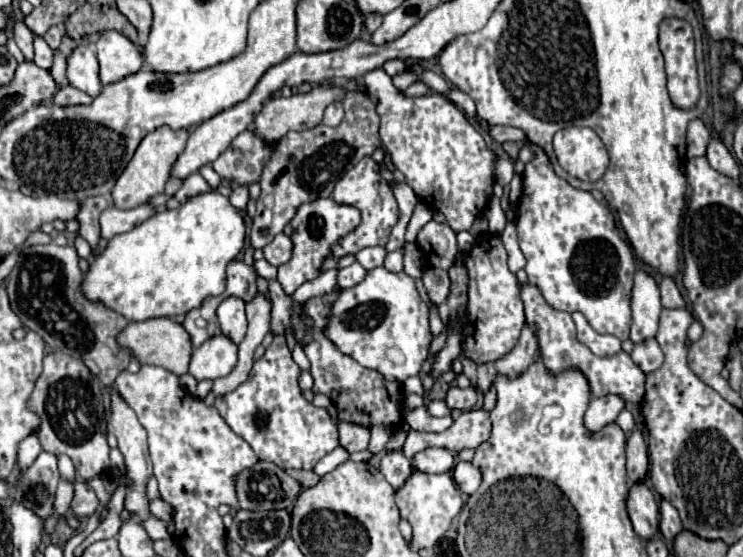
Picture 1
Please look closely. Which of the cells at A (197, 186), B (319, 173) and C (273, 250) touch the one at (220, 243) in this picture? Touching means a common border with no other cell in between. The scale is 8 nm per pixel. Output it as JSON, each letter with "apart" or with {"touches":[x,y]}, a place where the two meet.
{"A":{"touches":[195,195]},"B":{"touches":[247,233]},"C":"apart"}

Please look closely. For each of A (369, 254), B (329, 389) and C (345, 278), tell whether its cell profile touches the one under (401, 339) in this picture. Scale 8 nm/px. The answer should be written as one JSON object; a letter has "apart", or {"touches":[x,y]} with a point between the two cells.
{"A":{"touches":[374,267]},"B":{"touches":[346,353]},"C":{"touches":[355,284]}}

